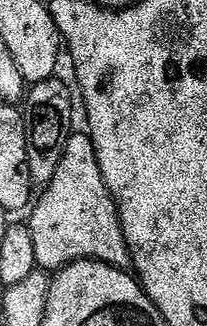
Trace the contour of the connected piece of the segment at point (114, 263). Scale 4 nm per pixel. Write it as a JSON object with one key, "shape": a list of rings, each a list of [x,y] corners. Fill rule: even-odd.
{"shape":[[[72,133],[69,136],[58,169],[55,170],[53,179],[39,192],[31,208],[31,215],[32,220],[28,219],[26,224],[33,237],[34,255],[37,258],[36,265],[39,270],[55,273],[61,271],[66,265],[77,263],[80,259],[97,259],[99,263],[109,263],[112,267],[125,269],[132,267],[132,254],[124,240],[120,214],[110,189],[106,189],[102,169],[98,169],[98,157],[91,135]]]}

